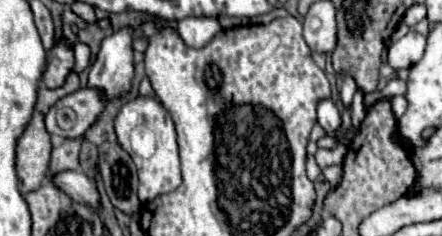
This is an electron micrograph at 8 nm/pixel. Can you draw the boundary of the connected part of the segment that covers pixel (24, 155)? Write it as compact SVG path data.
M42 87L38 91L38 103L36 103L32 121L26 127L26 131L22 133L22 137L18 139L16 171L18 171L22 195L38 189L48 171L52 143L50 143L48 131L44 129L44 115L54 105L54 103L50 103L52 95L54 95L54 91L46 89L46 87Z

